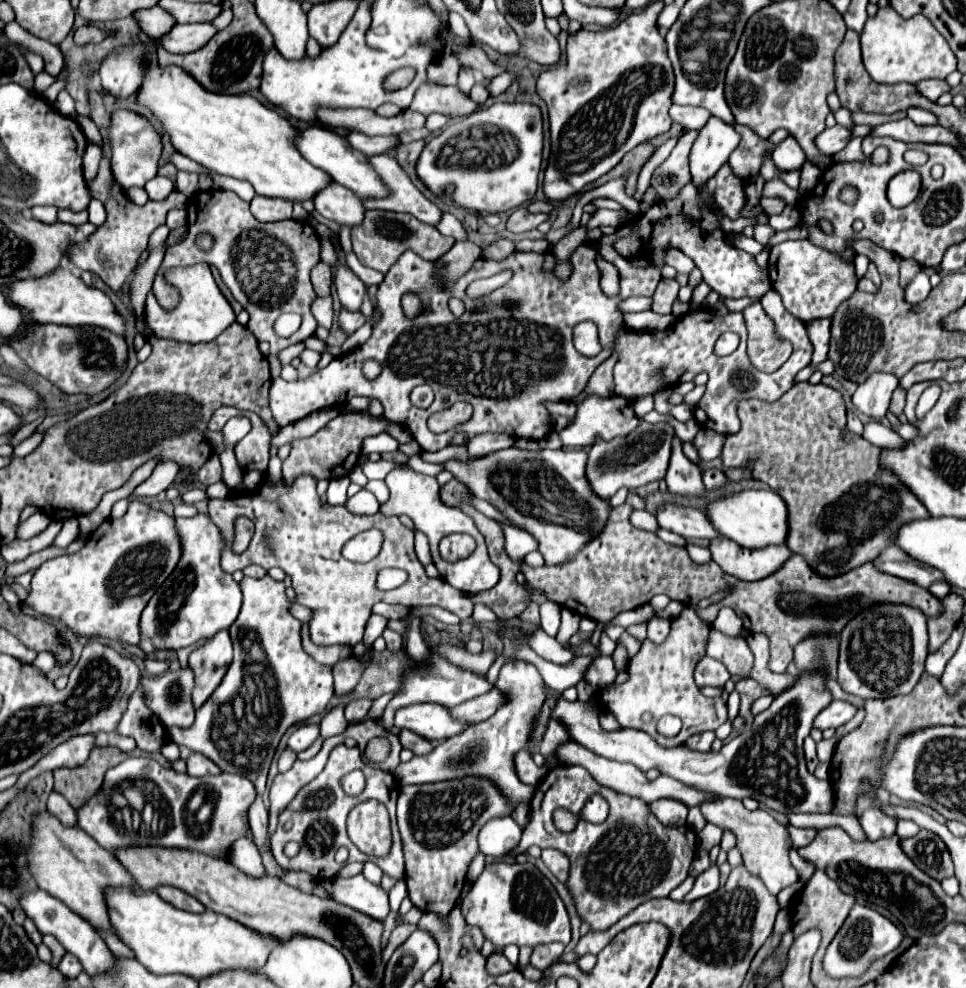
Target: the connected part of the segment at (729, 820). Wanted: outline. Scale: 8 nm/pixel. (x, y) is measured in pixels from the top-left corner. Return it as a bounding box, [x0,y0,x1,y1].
[701,798,799,896]

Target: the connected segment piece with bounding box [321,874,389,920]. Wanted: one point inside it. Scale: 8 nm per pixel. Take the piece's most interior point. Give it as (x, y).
(357, 892)

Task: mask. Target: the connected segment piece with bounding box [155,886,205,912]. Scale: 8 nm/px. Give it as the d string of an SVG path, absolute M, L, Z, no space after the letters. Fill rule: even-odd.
M157 886L155 890L165 902L173 904L175 908L181 908L181 910L187 910L187 912L205 912L205 908L199 904L199 900L195 900L193 896L185 894L183 890L179 888L173 888L173 886Z

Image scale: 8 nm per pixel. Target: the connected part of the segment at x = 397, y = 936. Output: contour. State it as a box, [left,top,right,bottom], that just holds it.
[382,924,415,963]

